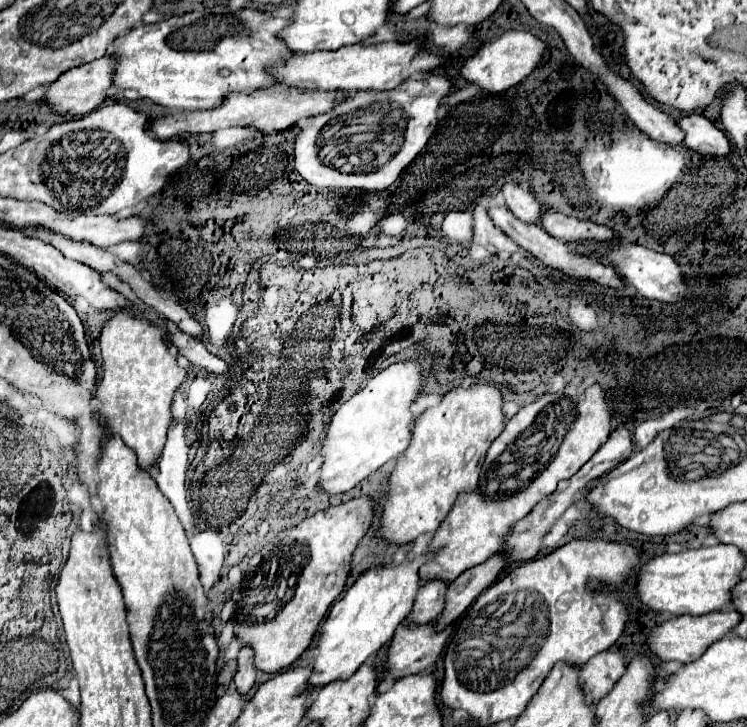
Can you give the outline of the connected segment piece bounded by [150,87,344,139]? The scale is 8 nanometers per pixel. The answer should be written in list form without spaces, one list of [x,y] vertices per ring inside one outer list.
[[[282,87],[248,91],[248,93],[230,93],[226,95],[224,105],[218,109],[196,111],[188,115],[180,115],[180,113],[164,115],[152,121],[150,129],[158,135],[158,139],[172,139],[182,133],[212,133],[234,125],[254,125],[264,133],[276,133],[282,129],[290,129],[302,119],[308,119],[312,115],[322,115],[332,111],[332,107],[340,103],[342,95],[344,95],[342,91],[284,91]]]

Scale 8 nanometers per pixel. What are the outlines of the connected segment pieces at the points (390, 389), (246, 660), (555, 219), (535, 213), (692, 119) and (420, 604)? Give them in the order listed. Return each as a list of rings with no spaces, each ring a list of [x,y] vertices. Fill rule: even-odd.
[[[406,359],[388,365],[368,385],[346,401],[332,417],[328,435],[324,439],[324,465],[320,485],[326,493],[350,491],[356,483],[378,471],[390,459],[396,459],[410,443],[412,423],[416,415],[410,407],[418,401],[424,387],[424,369],[420,359]]]
[[[242,647],[238,653],[238,673],[234,675],[236,689],[248,693],[256,681],[256,667],[252,667],[252,647]]]
[[[544,211],[540,217],[540,225],[556,239],[566,243],[586,243],[586,241],[610,241],[612,231],[604,225],[596,225],[592,221],[582,221],[576,217],[568,217],[562,213]]]
[[[508,181],[502,187],[502,195],[506,199],[506,205],[510,207],[510,211],[528,223],[538,223],[540,213],[544,211],[542,205],[534,199],[532,191],[524,185],[520,185],[518,181]]]
[[[680,113],[674,117],[676,125],[684,131],[684,145],[688,149],[694,149],[704,155],[714,155],[722,157],[730,153],[730,143],[728,137],[716,129],[704,115],[700,113]]]
[[[440,579],[426,581],[424,587],[420,589],[420,593],[416,597],[416,605],[406,621],[408,623],[428,623],[432,619],[438,619],[440,613],[444,611],[446,591],[448,591],[448,583],[444,583]]]

